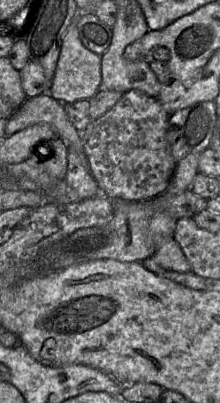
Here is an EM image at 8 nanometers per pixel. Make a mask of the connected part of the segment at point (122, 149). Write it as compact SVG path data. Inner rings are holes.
M129 90L109 111L89 123L82 132L82 146L100 194L144 201L166 191L177 163L166 137L169 116L157 98Z

